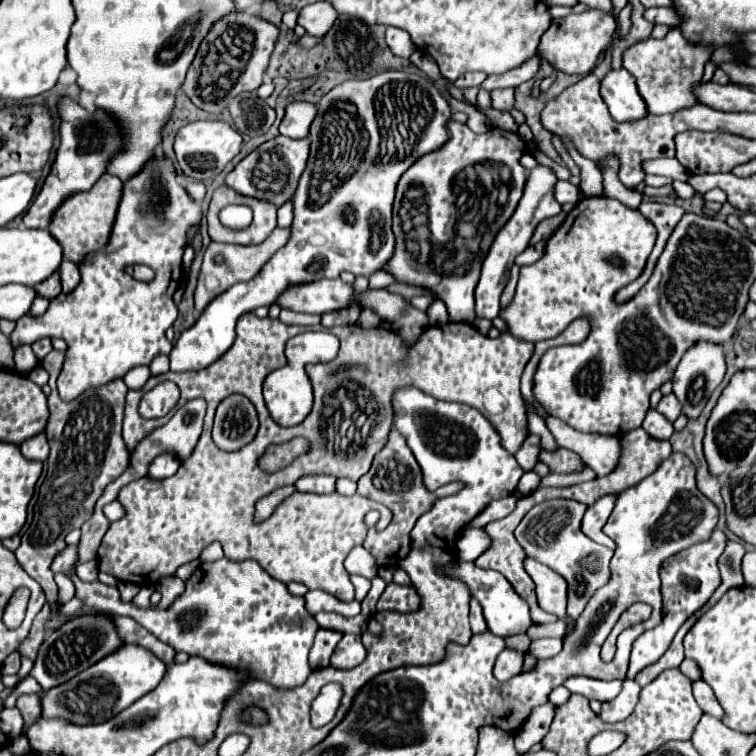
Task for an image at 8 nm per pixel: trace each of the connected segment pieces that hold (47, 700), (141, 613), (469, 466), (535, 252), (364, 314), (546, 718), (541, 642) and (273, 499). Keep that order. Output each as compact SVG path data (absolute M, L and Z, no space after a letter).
M127 643L119 647L119 651L113 651L113 655L103 657L71 681L41 693L43 697L43 715L45 717L65 717L73 723L91 725L91 723L103 723L129 705L133 705L137 699L153 691L159 681L163 679L167 671L167 665L155 657L145 647L129 647Z
M71 545L56 555L51 570L71 573L77 597L83 599L85 605L133 617L157 639L175 647L175 651L251 671L255 679L267 681L277 689L299 687L311 673L307 655L319 625L305 609L305 599L289 595L287 585L267 575L257 561L229 561L223 557L211 563L201 563L185 581L183 595L179 595L167 609L123 603L117 587L103 585L101 581L83 583L71 565L75 561L77 547Z
M405 385L393 391L393 429L399 431L413 451L427 489L437 489L443 483L463 481L465 487L451 497L435 499L433 507L419 517L411 531L413 547L441 547L455 553L455 543L463 527L479 515L491 501L513 495L523 469L511 453L501 445L499 433L491 421L477 409L461 403L439 401L417 387Z
M539 241L537 245L533 245L533 247L527 247L521 255L517 255L517 259L515 259L515 263L519 265L519 267L525 267L525 265L531 265L531 263L535 263L541 255L543 255L543 249L545 249L545 243L543 241Z
M362 309L357 324L363 328L374 328L379 326L383 320L371 309Z
M547 702L533 709L519 735L515 735L515 749L519 753L527 753L535 743L539 743L547 735L555 715L555 708L554 704Z
M543 637L543 639L535 639L529 647L529 653L535 655L537 659L545 659L545 657L555 657L561 651L561 639L551 639L551 637Z
M289 485L289 487L279 487L279 489L271 491L269 495L263 495L263 497L255 503L255 509L257 509L257 521L267 519L267 517L275 511L275 507L277 507L285 497L289 497L293 491L295 491L295 487Z

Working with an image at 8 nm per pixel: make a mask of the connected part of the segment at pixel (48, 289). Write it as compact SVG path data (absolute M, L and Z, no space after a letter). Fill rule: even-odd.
M55 271L55 275L51 275L51 279L45 279L43 283L39 283L39 287L35 287L39 297L47 297L53 299L61 293L61 283L59 283L59 271Z

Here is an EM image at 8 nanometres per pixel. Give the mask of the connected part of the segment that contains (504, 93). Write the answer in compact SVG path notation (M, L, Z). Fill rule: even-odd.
M493 89L491 91L491 105L495 109L501 109L501 111L511 111L513 109L513 89Z

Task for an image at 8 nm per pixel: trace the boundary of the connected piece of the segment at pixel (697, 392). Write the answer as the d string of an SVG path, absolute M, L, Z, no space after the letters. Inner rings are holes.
M699 341L695 347L691 347L687 351L687 355L681 359L681 363L675 371L675 377L673 377L673 393L683 407L681 413L689 419L697 419L701 415L707 399L715 391L715 387L723 381L723 375L725 375L725 355L723 355L721 345Z

